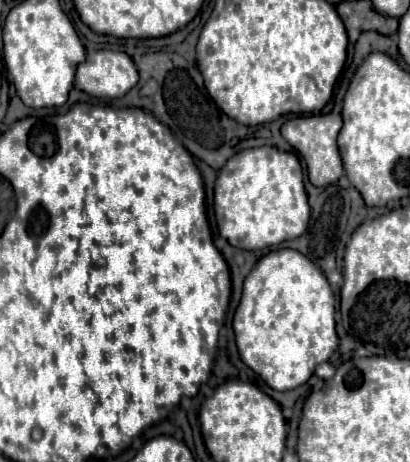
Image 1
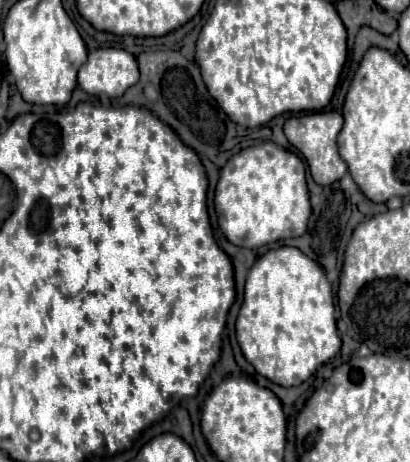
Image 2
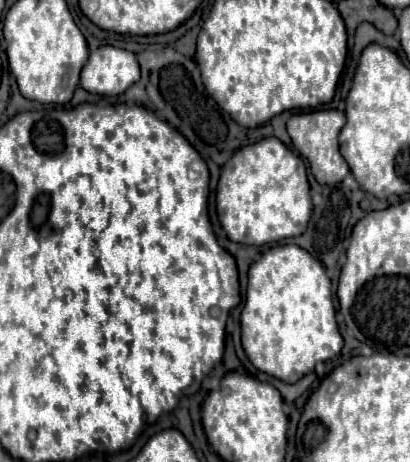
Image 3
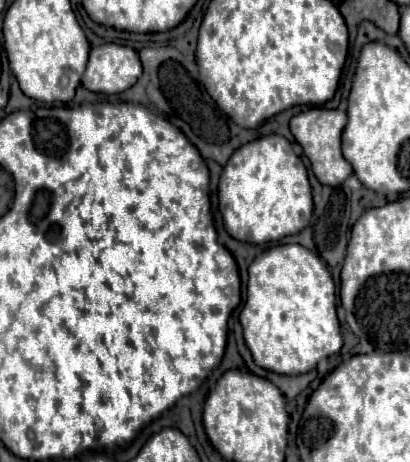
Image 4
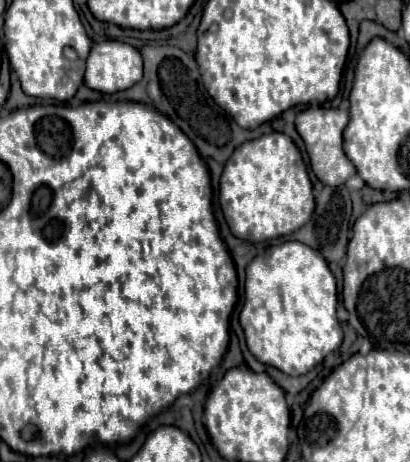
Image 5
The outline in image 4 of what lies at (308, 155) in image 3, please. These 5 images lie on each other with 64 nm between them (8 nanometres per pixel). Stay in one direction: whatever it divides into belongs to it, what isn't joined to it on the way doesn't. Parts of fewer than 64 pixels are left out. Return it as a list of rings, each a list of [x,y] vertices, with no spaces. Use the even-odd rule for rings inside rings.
[[[310,108],[292,116],[290,120],[290,132],[302,146],[302,152],[308,156],[312,172],[320,184],[340,186],[352,174],[352,166],[344,160],[340,152],[340,134],[344,130],[344,124],[346,124],[346,112],[326,110],[326,108]]]

